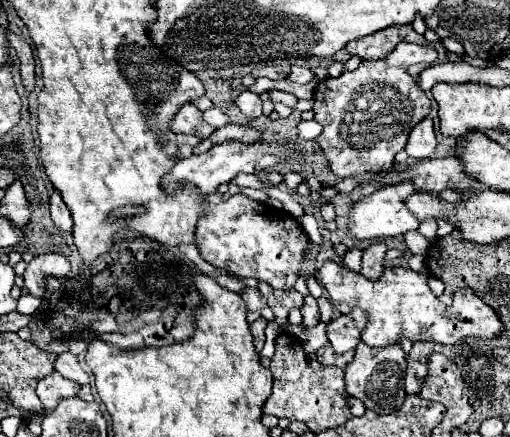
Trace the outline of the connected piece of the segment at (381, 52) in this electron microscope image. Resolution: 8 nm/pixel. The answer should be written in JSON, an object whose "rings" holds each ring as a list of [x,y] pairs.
{"rings":[[[394,25],[394,27],[386,27],[382,31],[376,31],[372,35],[366,35],[364,39],[358,39],[356,43],[348,43],[346,51],[352,57],[360,57],[362,61],[384,59],[402,41],[425,43],[426,45],[426,39],[422,35],[418,35],[412,29],[412,25]]]}

